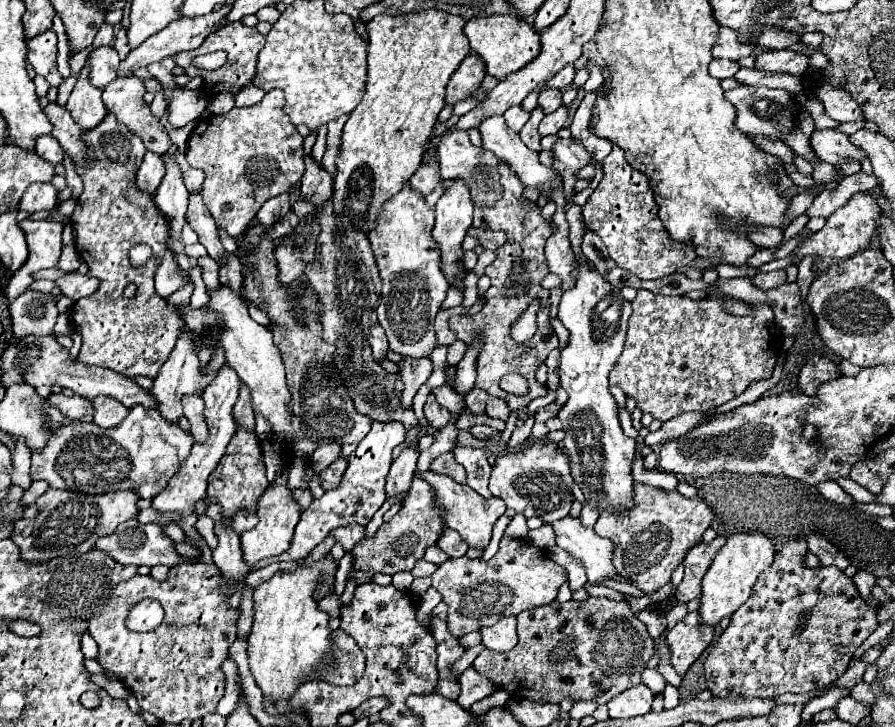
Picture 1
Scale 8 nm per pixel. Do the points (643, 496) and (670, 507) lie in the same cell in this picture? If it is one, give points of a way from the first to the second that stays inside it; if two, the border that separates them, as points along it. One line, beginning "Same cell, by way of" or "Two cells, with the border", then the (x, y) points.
Same cell, by way of (653, 508)

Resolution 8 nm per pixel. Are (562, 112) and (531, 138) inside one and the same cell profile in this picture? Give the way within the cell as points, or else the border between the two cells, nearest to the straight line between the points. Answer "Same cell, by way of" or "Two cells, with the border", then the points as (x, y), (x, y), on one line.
Two cells, with the border (542, 137), (541, 135), (539, 135), (538, 128), (540, 125), (540, 121), (543, 120), (543, 117), (545, 117), (546, 114)

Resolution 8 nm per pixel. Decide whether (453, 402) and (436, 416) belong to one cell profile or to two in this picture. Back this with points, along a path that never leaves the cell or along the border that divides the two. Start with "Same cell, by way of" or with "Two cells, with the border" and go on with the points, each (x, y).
Two cells, with the border (431, 394), (433, 394), (437, 398), (437, 403), (439, 403), (441, 407), (445, 407), (445, 409), (449, 410), (452, 414)

